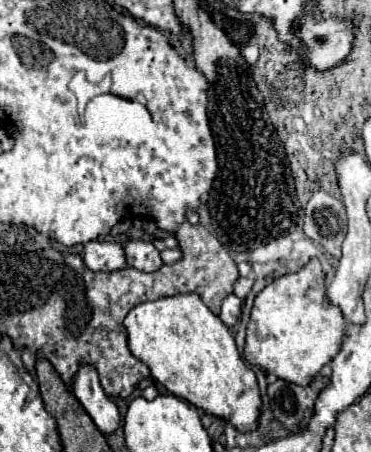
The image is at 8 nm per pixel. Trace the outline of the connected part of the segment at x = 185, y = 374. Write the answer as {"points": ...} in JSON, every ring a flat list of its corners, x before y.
{"points":[[198,293,140,303,124,317,124,327,130,353,148,365,160,387,204,413,230,421,240,431,256,427,260,411,256,375,242,361,228,327,202,303]]}

